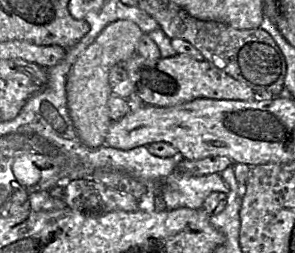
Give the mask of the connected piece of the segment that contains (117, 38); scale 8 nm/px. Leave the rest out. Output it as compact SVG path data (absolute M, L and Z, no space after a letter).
M118 20L109 24L73 63L66 81L69 115L81 142L89 148L105 145L111 124L107 102L113 94L109 83L110 69L123 64L137 52L143 31L133 21Z

